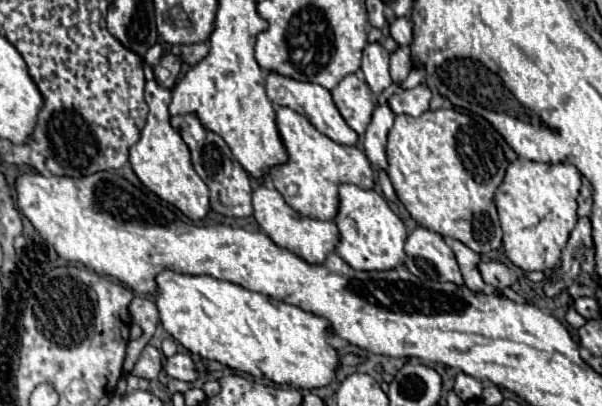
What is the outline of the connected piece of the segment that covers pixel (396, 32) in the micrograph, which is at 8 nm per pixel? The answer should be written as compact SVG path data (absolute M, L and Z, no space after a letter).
M409 17L395 19L395 21L389 25L389 33L391 33L391 37L393 37L399 45L409 45L409 41L413 39L413 31L411 31L411 21L409 21Z

